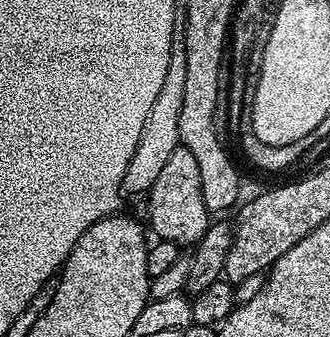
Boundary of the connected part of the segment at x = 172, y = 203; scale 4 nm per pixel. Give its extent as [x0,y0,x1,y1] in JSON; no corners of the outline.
[145,146,209,245]

